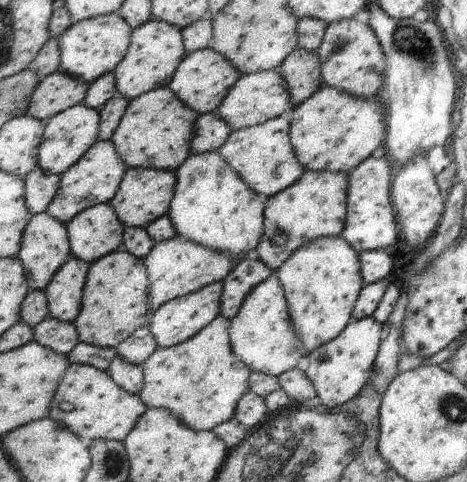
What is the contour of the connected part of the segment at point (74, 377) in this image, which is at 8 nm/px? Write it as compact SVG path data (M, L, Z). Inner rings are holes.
M74 364L59 385L50 418L74 431L88 443L100 440L124 443L147 411L143 400L123 390L108 372L94 366Z

